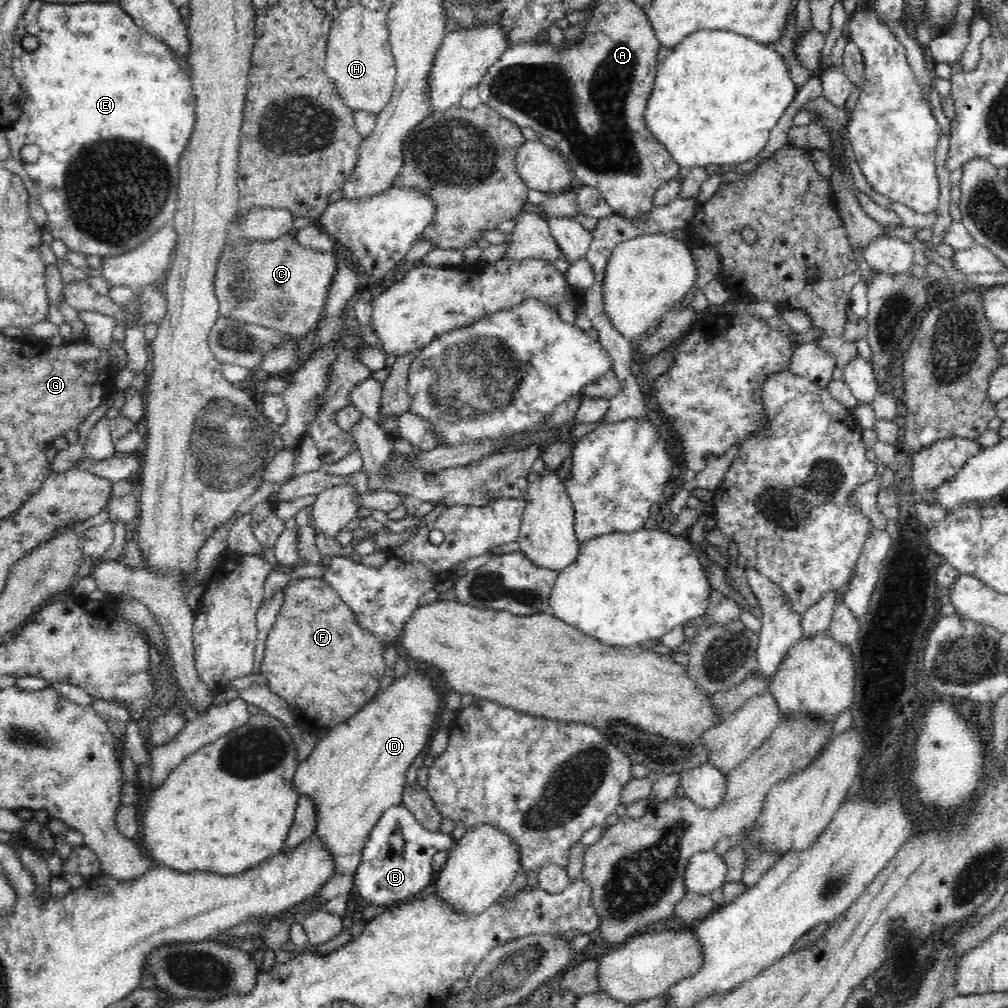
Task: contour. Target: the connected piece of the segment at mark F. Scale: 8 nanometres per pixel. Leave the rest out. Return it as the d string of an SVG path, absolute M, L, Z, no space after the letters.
M323 577L291 579L283 588L283 594L283 607L267 635L259 675L268 681L270 691L286 701L301 724L313 730L336 727L376 698L380 682L386 676L382 656L385 646L357 623L352 609Z

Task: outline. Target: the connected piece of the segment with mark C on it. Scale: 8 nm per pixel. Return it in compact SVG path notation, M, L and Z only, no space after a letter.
M294 232L286 233L280 237L281 238L272 241L245 241L243 244L237 245L236 247L228 247L228 244L226 244L226 248L222 252L218 265L216 266L216 274L214 278L215 295L219 302L219 316L246 322L250 325L259 325L271 330L280 331L284 334L304 336L311 331L316 331L323 318L324 300L326 300L328 288L330 288L330 284L332 284L332 278L334 278L334 272L336 272L338 262L336 256L334 256L332 252L314 251L314 249L308 249L302 247L302 245L298 245Z

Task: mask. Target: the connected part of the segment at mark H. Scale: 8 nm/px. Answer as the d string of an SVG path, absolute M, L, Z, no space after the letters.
M362 3L348 5L342 12L337 12L327 38L325 71L334 81L338 94L346 106L353 111L365 110L380 114L388 104L397 79L397 66L391 53L389 41L388 13L384 10L370 10Z

